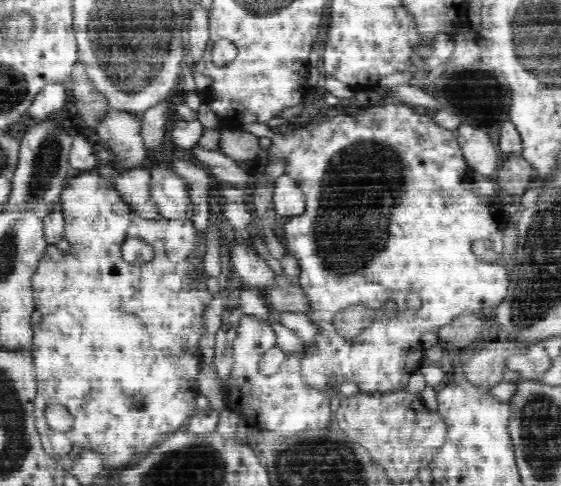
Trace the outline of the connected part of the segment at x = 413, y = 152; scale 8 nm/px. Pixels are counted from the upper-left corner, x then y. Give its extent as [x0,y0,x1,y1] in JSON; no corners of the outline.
[268,101,510,403]

